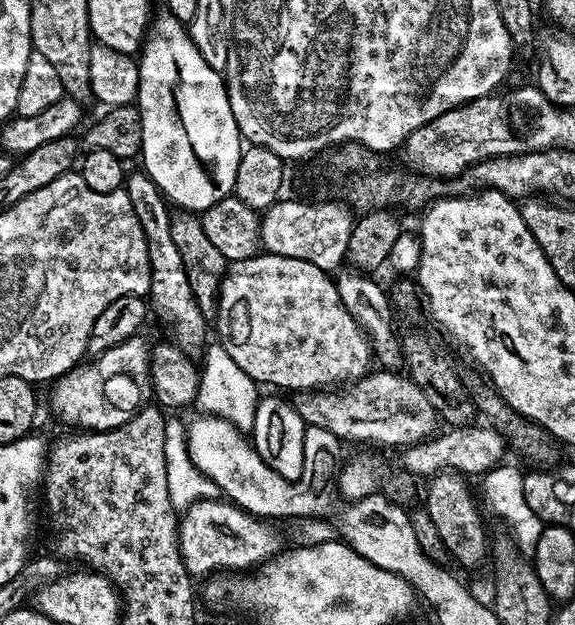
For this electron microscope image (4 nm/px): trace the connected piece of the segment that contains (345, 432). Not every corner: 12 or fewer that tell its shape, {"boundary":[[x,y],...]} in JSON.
{"boundary":[[409,375],[300,392],[306,425],[402,450],[440,421]]}

